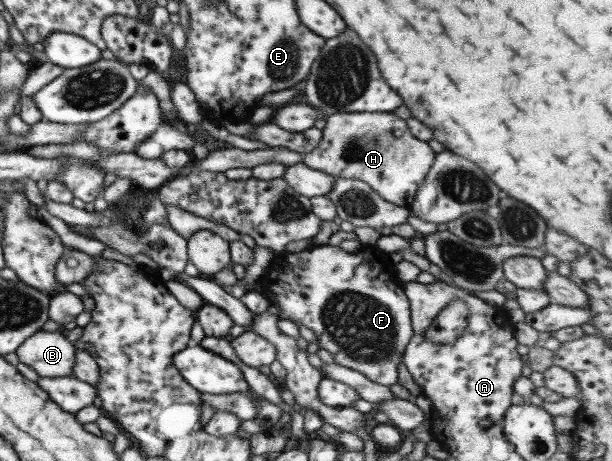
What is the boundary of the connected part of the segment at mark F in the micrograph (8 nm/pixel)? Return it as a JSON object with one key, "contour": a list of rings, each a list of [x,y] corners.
{"contour":[[[319,245],[304,252],[290,253],[290,256],[292,270],[284,272],[284,262],[280,262],[276,270],[268,272],[268,276],[258,282],[262,293],[282,310],[282,319],[293,318],[314,331],[320,348],[327,350],[340,366],[361,372],[381,385],[391,386],[398,382],[398,364],[402,362],[404,350],[414,332],[409,300],[396,279],[396,266],[389,261],[389,254],[376,246],[350,253],[336,246]]]}

